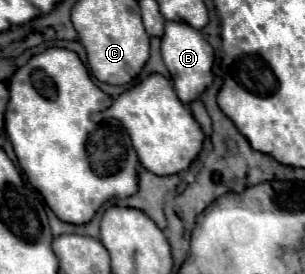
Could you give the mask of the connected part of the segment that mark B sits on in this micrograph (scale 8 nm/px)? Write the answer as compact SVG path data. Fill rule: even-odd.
M166 22L160 52L162 52L162 60L168 68L168 72L172 74L174 90L184 104L196 100L204 92L204 88L212 82L210 68L214 62L214 50L202 38L202 34L198 30L194 30L192 26L188 26L186 22Z

